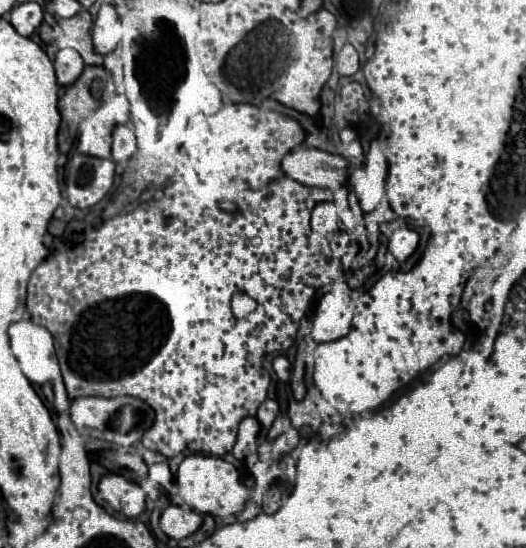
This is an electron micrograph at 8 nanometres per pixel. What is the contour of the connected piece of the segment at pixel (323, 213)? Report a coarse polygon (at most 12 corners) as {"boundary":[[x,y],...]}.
{"boundary":[[332,201],[318,203],[312,211],[312,229],[332,233],[338,215]]}

